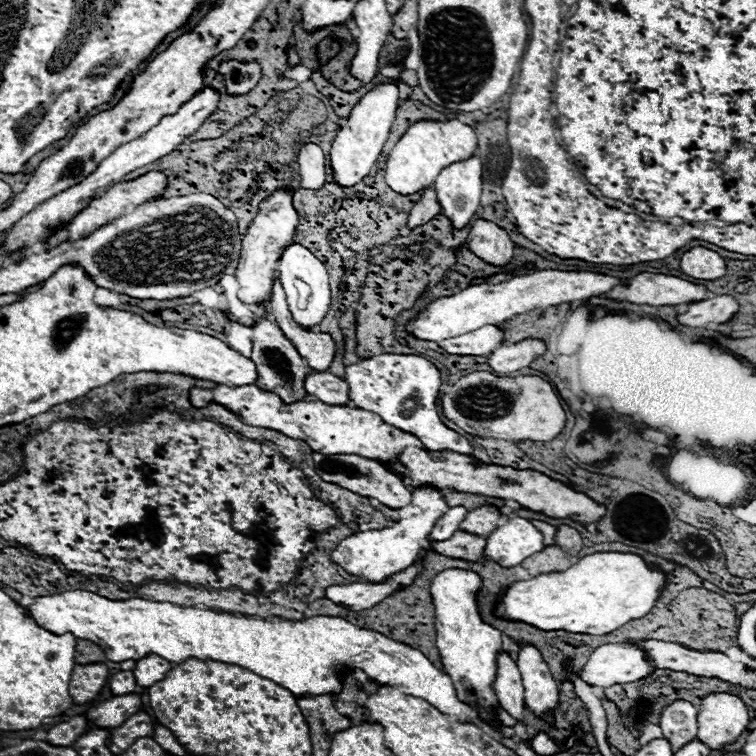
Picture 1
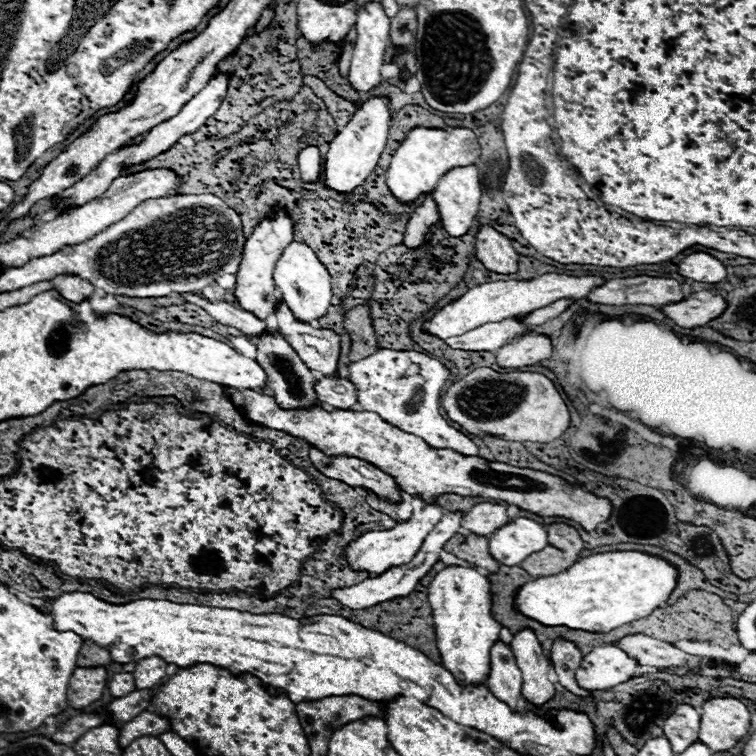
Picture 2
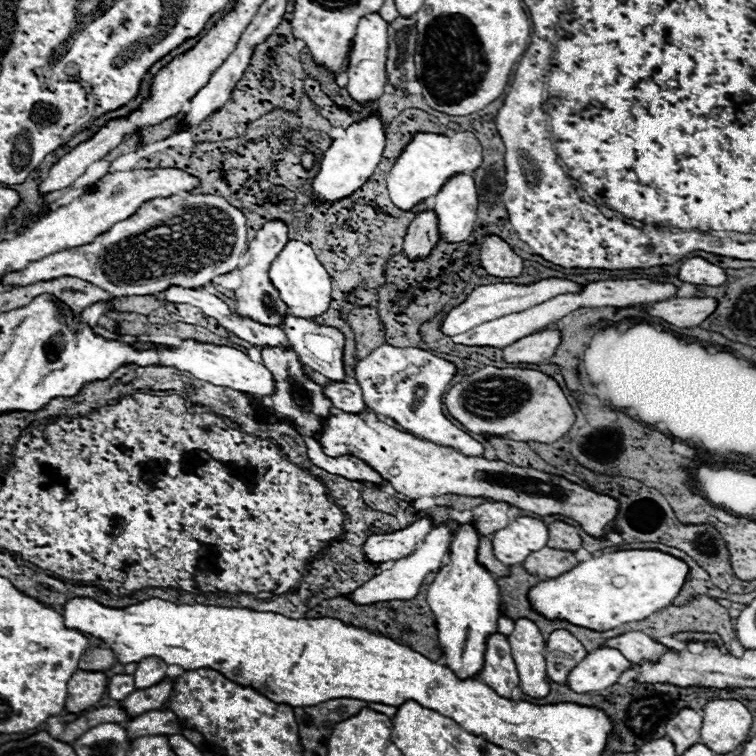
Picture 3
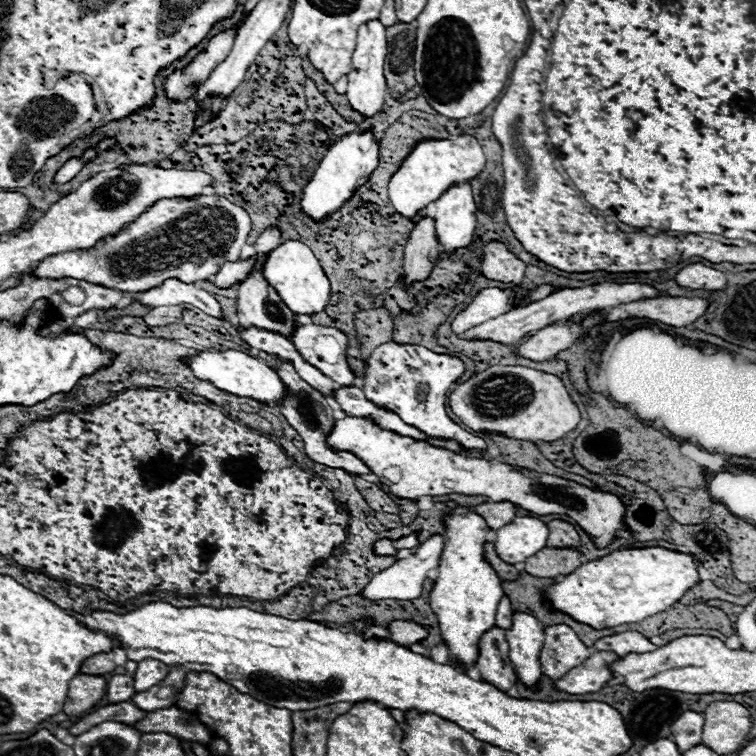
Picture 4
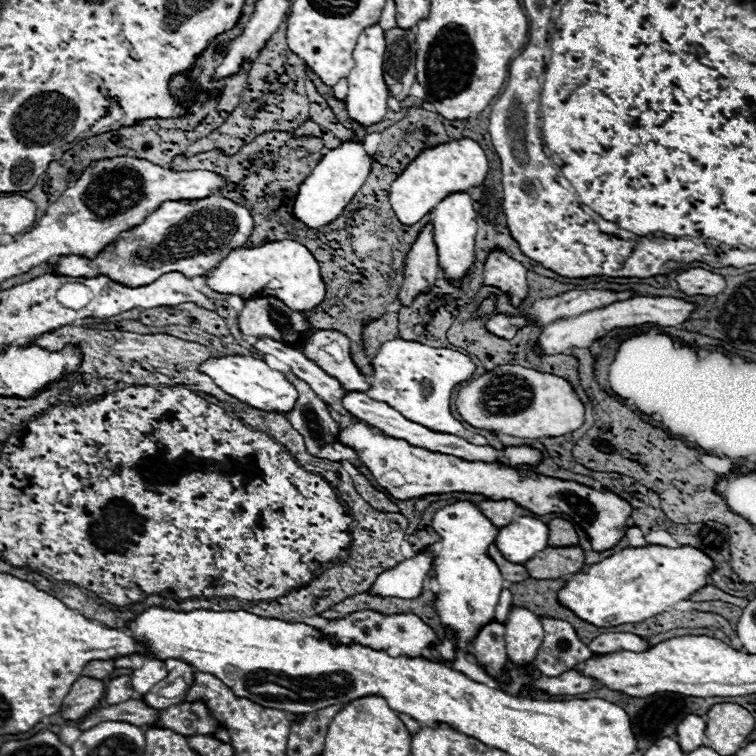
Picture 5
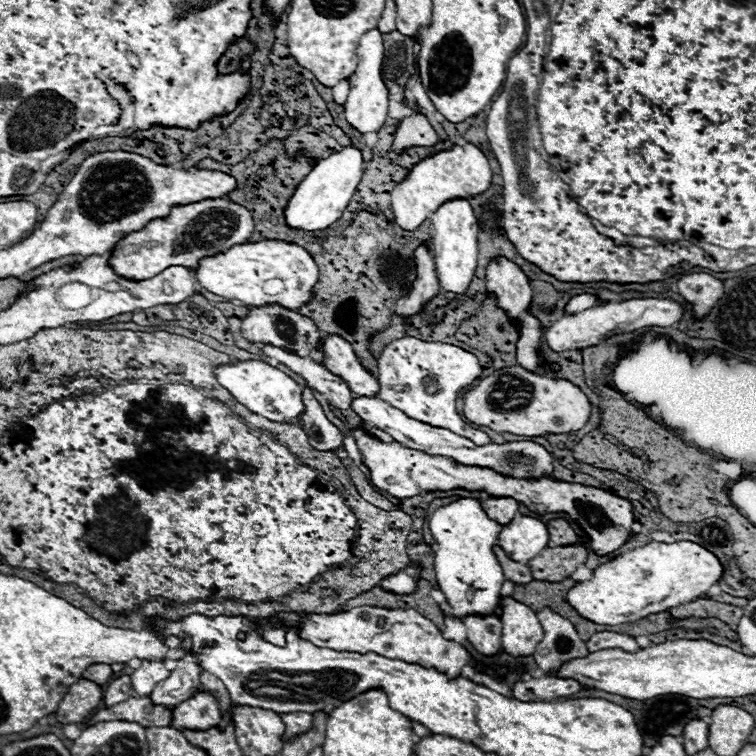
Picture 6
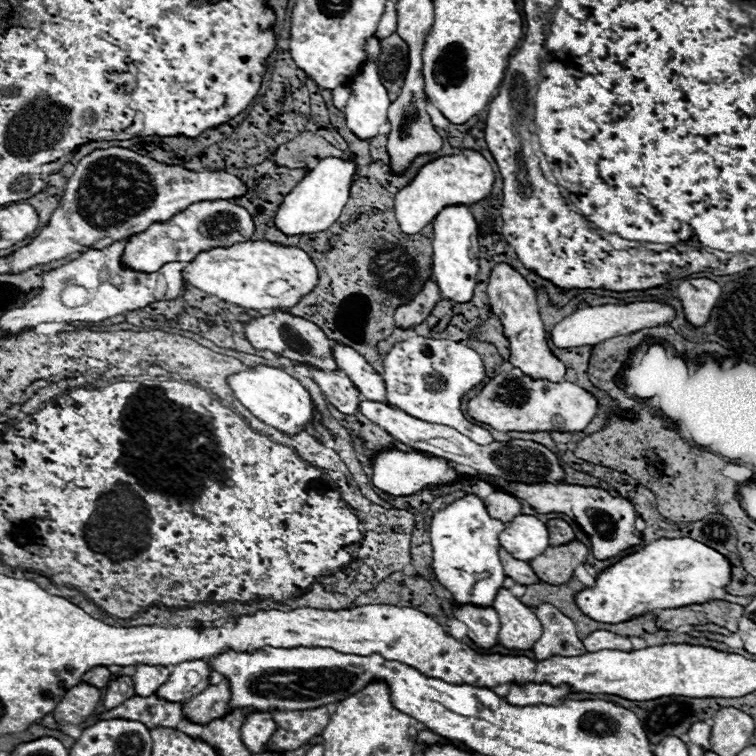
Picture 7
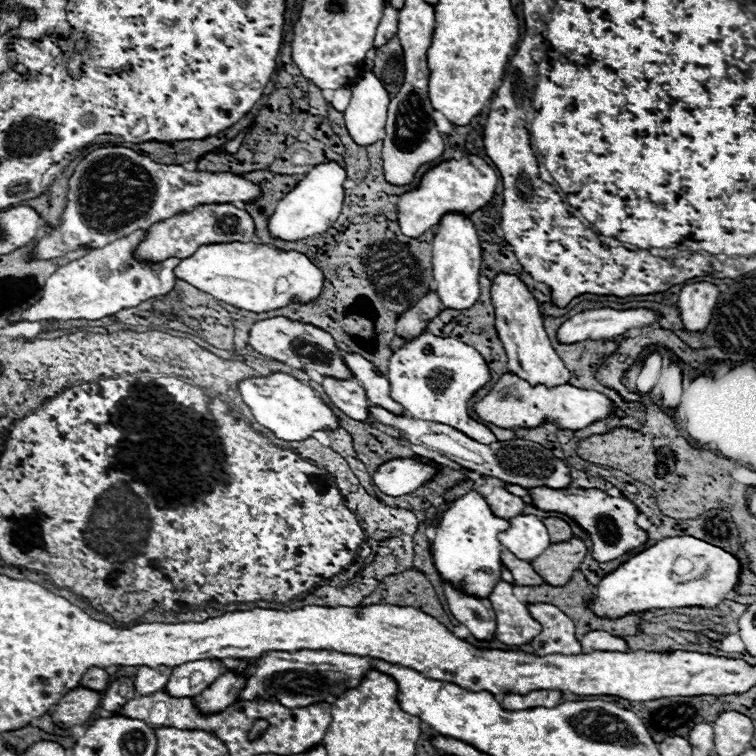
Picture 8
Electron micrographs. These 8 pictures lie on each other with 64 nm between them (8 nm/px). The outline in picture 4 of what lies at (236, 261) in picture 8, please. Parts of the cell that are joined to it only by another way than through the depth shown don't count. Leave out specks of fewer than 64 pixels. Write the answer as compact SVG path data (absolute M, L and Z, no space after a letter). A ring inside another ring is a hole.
M284 240L272 254L268 256L264 264L264 278L276 292L280 294L282 302L294 312L294 314L316 314L326 308L330 300L330 280L324 274L318 258L314 252L298 242L298 240ZM254 256L248 258L246 262L226 262L222 266L222 270L214 276L212 282L220 288L228 288L236 282L244 282L246 276L248 276L248 270L252 268L252 264L254 264Z

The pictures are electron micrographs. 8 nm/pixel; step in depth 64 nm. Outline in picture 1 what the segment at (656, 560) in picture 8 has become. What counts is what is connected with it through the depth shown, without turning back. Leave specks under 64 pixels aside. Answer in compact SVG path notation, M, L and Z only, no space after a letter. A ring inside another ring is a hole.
M596 552L580 558L564 572L548 572L530 580L512 582L496 604L494 614L516 622L526 622L538 630L566 630L578 634L608 634L630 620L648 614L664 586L664 574L652 570L636 554Z

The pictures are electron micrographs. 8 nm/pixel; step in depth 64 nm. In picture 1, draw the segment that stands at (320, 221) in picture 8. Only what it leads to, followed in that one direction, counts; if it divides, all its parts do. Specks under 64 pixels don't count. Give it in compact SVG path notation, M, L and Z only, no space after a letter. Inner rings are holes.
M394 80L394 84L382 82L382 84L376 84L372 90L368 90L358 100L358 104L352 108L348 120L340 128L336 140L332 142L330 162L332 162L334 178L340 186L358 184L364 176L368 176L368 172L376 164L378 156L382 154L384 142L390 134L390 126L392 126L392 122L396 118L396 110L398 110L398 86L396 86L396 82L398 80Z

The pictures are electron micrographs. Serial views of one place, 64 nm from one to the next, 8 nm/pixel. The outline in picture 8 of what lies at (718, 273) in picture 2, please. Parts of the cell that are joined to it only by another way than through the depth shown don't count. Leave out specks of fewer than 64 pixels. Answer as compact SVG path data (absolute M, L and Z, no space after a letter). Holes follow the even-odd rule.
M712 282L684 284L678 296L678 310L688 332L704 330L712 318L720 290Z

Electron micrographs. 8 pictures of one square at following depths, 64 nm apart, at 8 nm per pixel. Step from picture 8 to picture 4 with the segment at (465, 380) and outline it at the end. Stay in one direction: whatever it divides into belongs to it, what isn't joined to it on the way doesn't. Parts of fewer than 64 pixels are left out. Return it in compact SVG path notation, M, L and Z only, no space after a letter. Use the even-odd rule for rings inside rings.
M386 342L378 346L364 362L366 370L362 376L362 390L370 402L376 402L376 406L380 408L392 410L406 424L416 426L430 438L452 438L460 442L464 450L486 450L486 442L482 438L462 430L446 414L448 390L464 372L462 360L448 354L434 354L424 346Z

